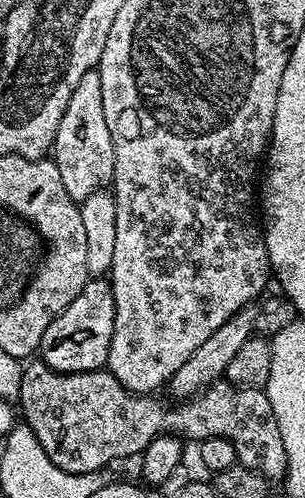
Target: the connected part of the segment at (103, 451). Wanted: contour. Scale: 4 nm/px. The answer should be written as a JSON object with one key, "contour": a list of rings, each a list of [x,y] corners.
{"contour":[[[29,361],[22,366],[21,371],[22,383],[19,385],[16,398],[19,402],[21,401],[21,407],[19,403],[20,414],[21,411],[25,414],[25,419],[23,419],[24,426],[30,427],[33,430],[35,437],[39,441],[39,445],[43,445],[43,453],[47,453],[47,457],[55,464],[58,472],[65,474],[66,471],[69,475],[89,475],[92,471],[101,471],[108,463],[113,463],[116,459],[125,459],[128,455],[133,455],[133,457],[140,456],[141,452],[147,449],[147,445],[151,445],[153,439],[157,438],[162,432],[165,432],[172,433],[185,441],[188,441],[188,439],[200,441],[210,439],[211,437],[223,437],[227,441],[231,441],[231,445],[235,445],[235,453],[237,454],[237,461],[240,466],[251,469],[270,481],[276,481],[276,479],[277,481],[281,481],[285,478],[285,470],[289,462],[287,461],[287,453],[283,449],[283,437],[279,433],[279,425],[273,416],[271,401],[265,396],[264,390],[260,387],[236,387],[235,384],[228,381],[218,381],[211,384],[210,387],[206,387],[204,391],[200,391],[197,395],[173,405],[177,407],[165,408],[159,400],[153,399],[157,397],[154,397],[152,394],[126,390],[123,385],[119,385],[119,381],[107,369],[84,371],[83,373],[63,373],[62,371],[51,369],[46,363]]]}

